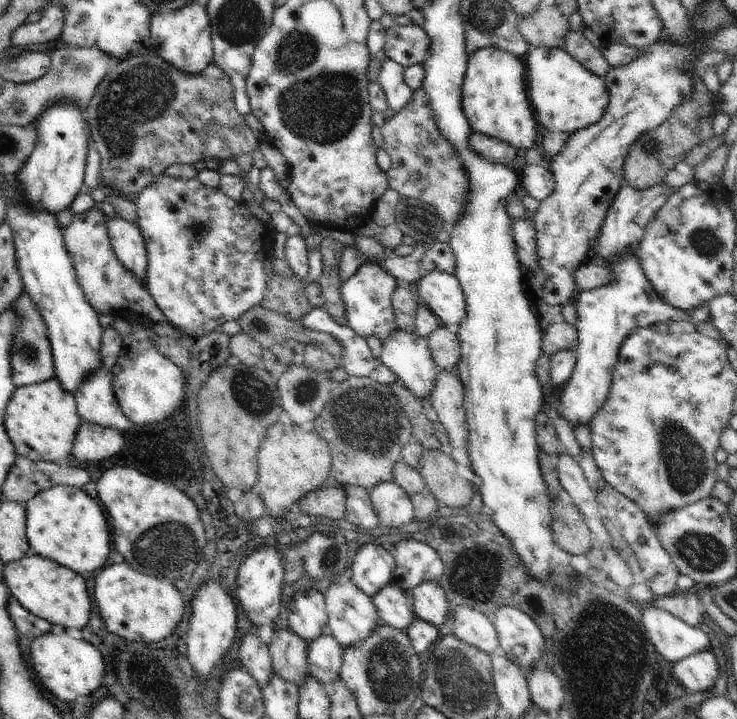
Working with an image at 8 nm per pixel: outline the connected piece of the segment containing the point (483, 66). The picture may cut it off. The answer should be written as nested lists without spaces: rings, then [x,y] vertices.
[[[483,48],[469,56],[462,84],[462,110],[473,133],[484,134],[484,136],[502,140],[506,144],[512,144],[512,148],[516,148],[517,151],[532,147],[536,136],[540,136],[542,132],[528,96],[526,76],[524,58],[518,58],[516,54],[504,52],[499,48]]]

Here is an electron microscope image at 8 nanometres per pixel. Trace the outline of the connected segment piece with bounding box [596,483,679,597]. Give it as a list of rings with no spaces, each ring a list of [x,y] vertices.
[[[608,483],[604,484],[596,493],[599,503],[606,510],[606,517],[609,519],[609,524],[614,528],[614,532],[628,542],[629,550],[638,560],[641,573],[638,574],[637,581],[644,582],[655,597],[674,596],[678,591],[676,585],[679,576],[678,569],[674,566],[668,552],[662,548],[654,527],[650,526],[644,512],[638,508],[635,502],[626,496],[622,496],[616,488],[612,488]]]

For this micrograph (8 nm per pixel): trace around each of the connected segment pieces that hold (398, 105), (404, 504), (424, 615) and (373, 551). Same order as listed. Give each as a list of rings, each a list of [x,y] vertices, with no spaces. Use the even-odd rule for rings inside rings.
[[[385,56],[381,63],[377,83],[384,90],[388,106],[394,112],[400,112],[412,102],[416,92],[404,82],[403,72],[405,67]]]
[[[380,482],[369,494],[382,526],[400,528],[415,518],[411,497],[396,482]]]
[[[430,580],[417,586],[412,592],[414,610],[417,616],[441,627],[448,618],[448,600],[442,592],[439,580]]]
[[[366,544],[353,555],[353,563],[350,565],[352,582],[370,597],[392,583],[397,575],[392,552],[382,546]]]

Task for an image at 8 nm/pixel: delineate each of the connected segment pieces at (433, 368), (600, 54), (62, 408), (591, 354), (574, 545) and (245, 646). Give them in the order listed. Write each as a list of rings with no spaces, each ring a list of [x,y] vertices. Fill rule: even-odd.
[[[398,329],[392,336],[388,336],[388,340],[384,340],[381,343],[382,364],[394,372],[398,379],[402,381],[402,384],[414,396],[418,397],[423,404],[428,404],[428,398],[432,396],[432,390],[434,390],[436,378],[438,378],[441,369],[434,362],[434,358],[432,358],[427,337],[408,334],[408,332]]]
[[[574,30],[566,36],[563,48],[574,60],[584,65],[594,76],[604,78],[611,69],[608,53],[604,49],[595,48],[586,37]]]
[[[56,377],[43,383],[16,388],[8,401],[4,426],[19,456],[30,460],[58,462],[71,454],[73,442],[81,425],[73,394],[66,392]]]
[[[620,254],[612,262],[608,262],[614,274],[614,282],[582,291],[576,295],[573,301],[576,305],[578,320],[575,324],[578,330],[578,348],[576,364],[570,380],[562,390],[557,412],[568,424],[574,428],[584,424],[590,426],[594,416],[600,412],[605,400],[608,400],[612,374],[616,368],[618,352],[626,336],[634,328],[652,327],[658,322],[667,323],[677,317],[678,320],[692,322],[691,312],[682,312],[678,308],[664,302],[656,289],[650,284],[650,280],[644,276],[644,271],[638,257],[634,254]]]
[[[566,490],[552,502],[551,513],[554,541],[564,552],[586,554],[593,547],[593,534],[585,517]]]
[[[246,632],[239,648],[239,660],[244,668],[254,676],[254,680],[265,686],[272,676],[273,666],[269,645],[264,643],[257,632]]]

